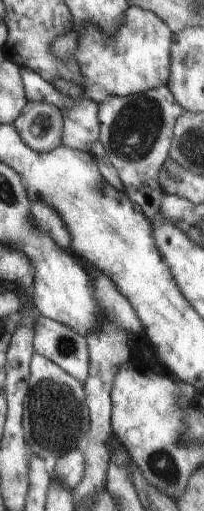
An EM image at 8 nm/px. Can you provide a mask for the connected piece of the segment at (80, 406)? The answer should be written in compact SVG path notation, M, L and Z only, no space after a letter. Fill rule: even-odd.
M36 355L32 363L32 377L30 377L30 393L26 399L26 419L28 431L28 445L32 455L40 459L58 459L52 471L54 481L64 483L68 489L74 489L86 477L86 453L78 451L76 447L88 437L92 431L92 409L88 403L86 383L66 371L62 365L52 361L50 357Z

